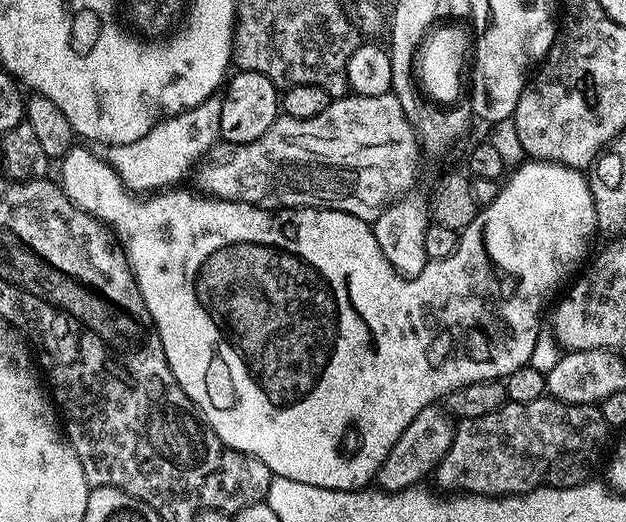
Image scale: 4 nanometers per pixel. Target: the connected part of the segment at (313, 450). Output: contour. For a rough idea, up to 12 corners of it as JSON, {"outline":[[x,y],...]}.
{"outline":[[523,162],[405,279],[328,208],[65,195],[222,444],[337,494],[530,365],[596,235]]}

